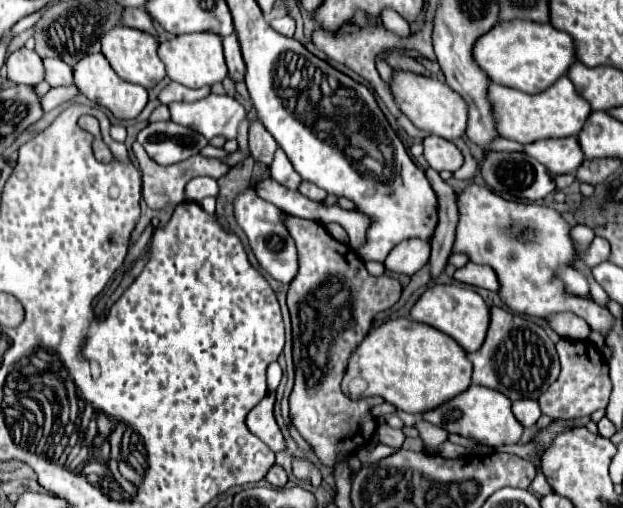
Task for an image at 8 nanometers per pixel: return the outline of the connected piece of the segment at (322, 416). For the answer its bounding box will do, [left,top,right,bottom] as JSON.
[284,215,402,469]

